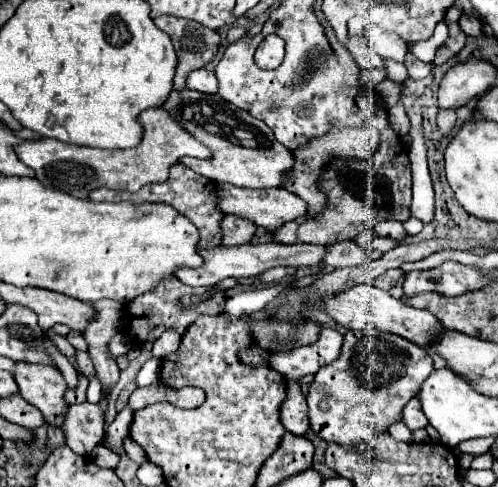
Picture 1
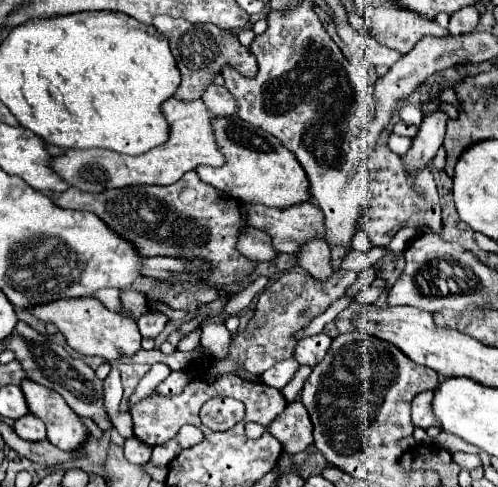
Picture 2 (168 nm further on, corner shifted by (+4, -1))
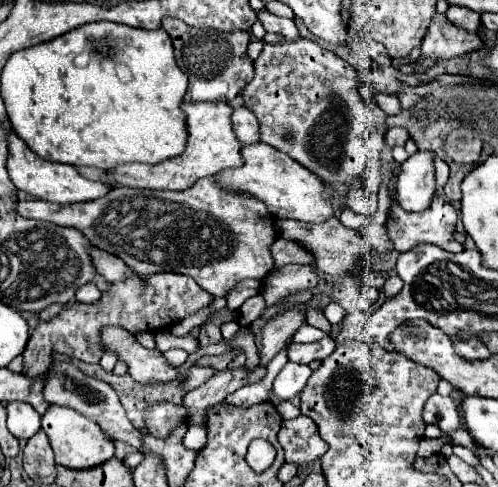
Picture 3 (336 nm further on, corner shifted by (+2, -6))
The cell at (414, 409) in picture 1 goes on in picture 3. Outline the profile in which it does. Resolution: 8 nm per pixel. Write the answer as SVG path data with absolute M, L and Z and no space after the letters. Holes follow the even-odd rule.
M432 394L424 406L424 422L426 424L436 424L440 426L442 432L450 434L454 444L460 444L464 448L476 450L470 434L466 434L466 428L460 426L456 404L452 398L444 398L440 394Z

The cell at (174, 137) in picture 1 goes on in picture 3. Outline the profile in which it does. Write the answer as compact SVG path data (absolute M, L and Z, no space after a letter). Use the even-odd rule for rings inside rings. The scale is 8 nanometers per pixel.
M196 102L196 104L182 104L184 114L188 116L188 144L182 156L170 158L164 164L148 166L148 164L122 164L108 172L118 186L132 186L132 188L148 188L148 190L186 190L196 184L196 180L214 176L226 168L238 168L244 164L240 154L240 140L236 138L230 116L234 108L228 102Z

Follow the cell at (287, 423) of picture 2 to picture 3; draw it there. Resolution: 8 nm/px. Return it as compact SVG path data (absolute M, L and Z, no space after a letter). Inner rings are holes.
M308 416L282 422L278 440L286 452L286 462L298 466L322 458L328 450L328 444L320 438L316 424Z

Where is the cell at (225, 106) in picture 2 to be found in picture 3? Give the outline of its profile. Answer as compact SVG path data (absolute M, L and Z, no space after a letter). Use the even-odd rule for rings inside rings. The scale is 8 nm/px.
M236 108L232 114L232 124L234 124L234 132L242 144L260 142L260 124L248 108Z

